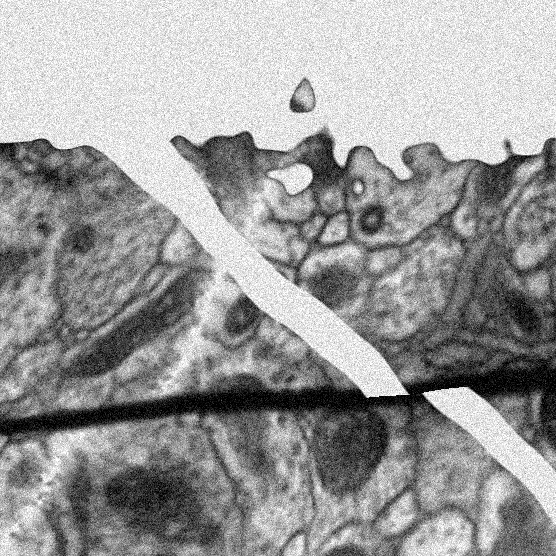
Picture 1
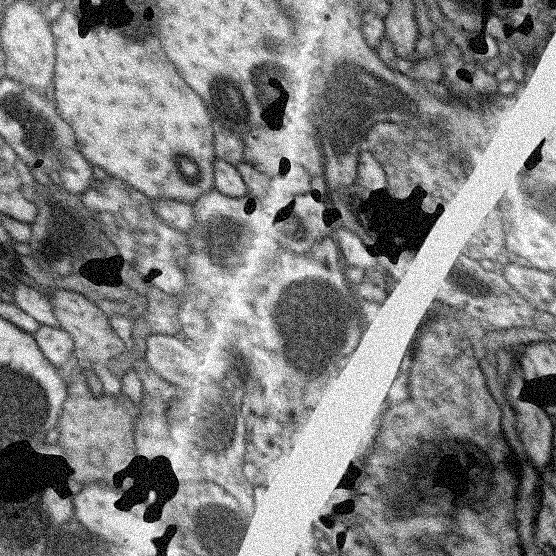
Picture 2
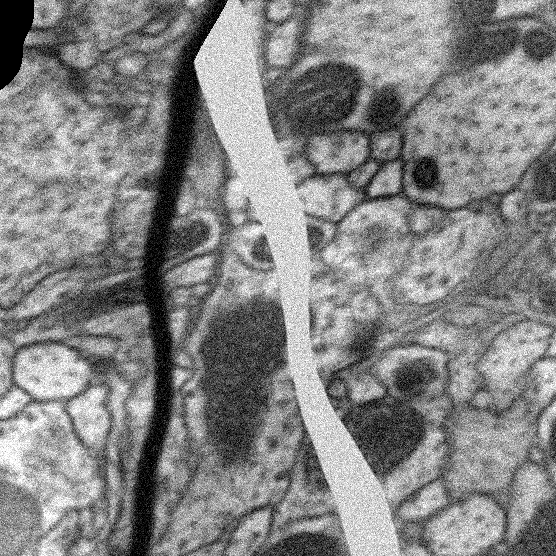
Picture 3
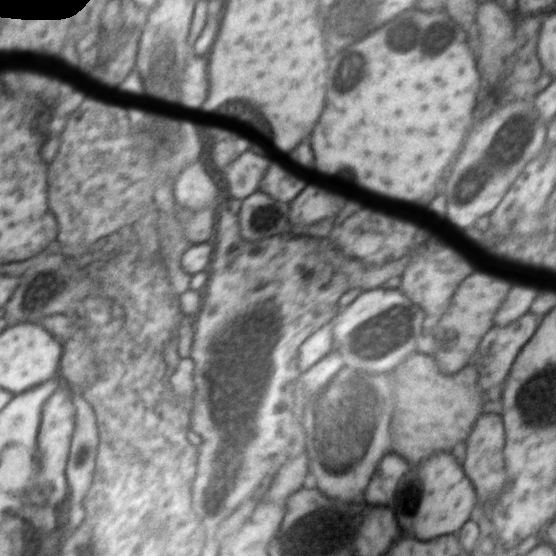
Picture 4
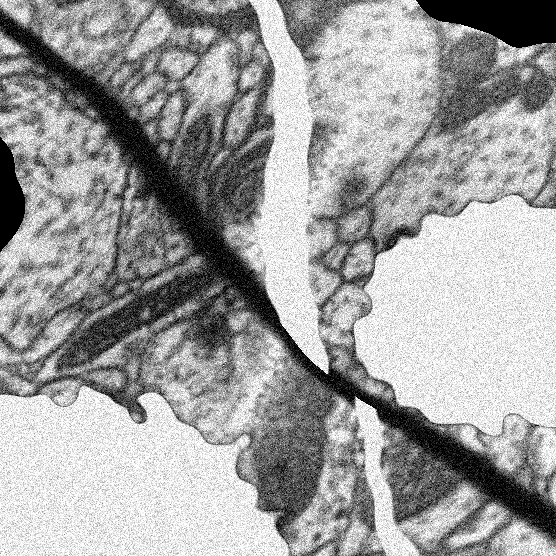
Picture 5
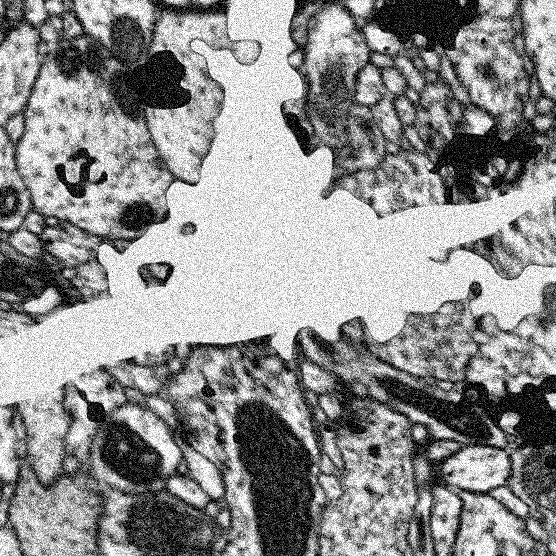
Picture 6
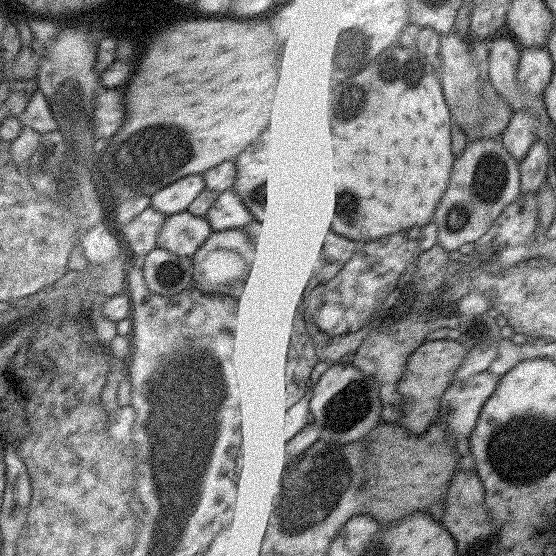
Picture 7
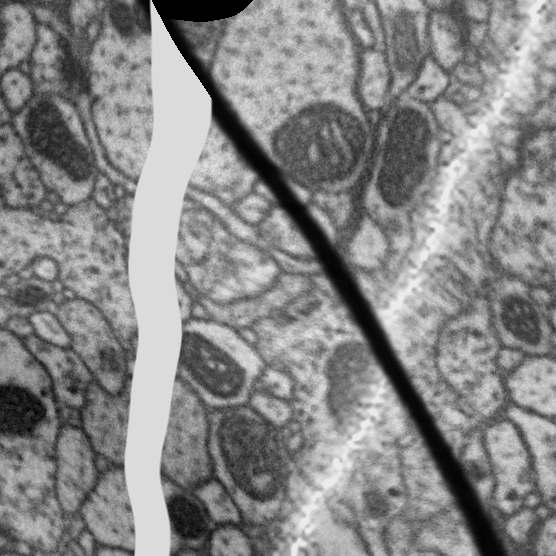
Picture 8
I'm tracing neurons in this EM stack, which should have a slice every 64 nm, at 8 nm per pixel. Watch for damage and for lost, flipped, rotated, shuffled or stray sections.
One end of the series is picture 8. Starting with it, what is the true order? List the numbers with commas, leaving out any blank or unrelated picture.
8, 4, 7, 6, 5, 3, 1, 2

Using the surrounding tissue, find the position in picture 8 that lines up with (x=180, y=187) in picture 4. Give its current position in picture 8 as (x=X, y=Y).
(x=382, y=239)

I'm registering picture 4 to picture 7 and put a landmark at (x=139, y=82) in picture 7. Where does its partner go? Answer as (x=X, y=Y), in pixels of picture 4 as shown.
(x=222, y=47)

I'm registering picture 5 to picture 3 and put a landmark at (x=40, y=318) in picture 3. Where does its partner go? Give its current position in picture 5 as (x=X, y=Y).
(x=55, y=356)

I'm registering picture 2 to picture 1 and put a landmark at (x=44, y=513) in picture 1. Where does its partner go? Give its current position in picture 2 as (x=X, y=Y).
(x=544, y=498)

